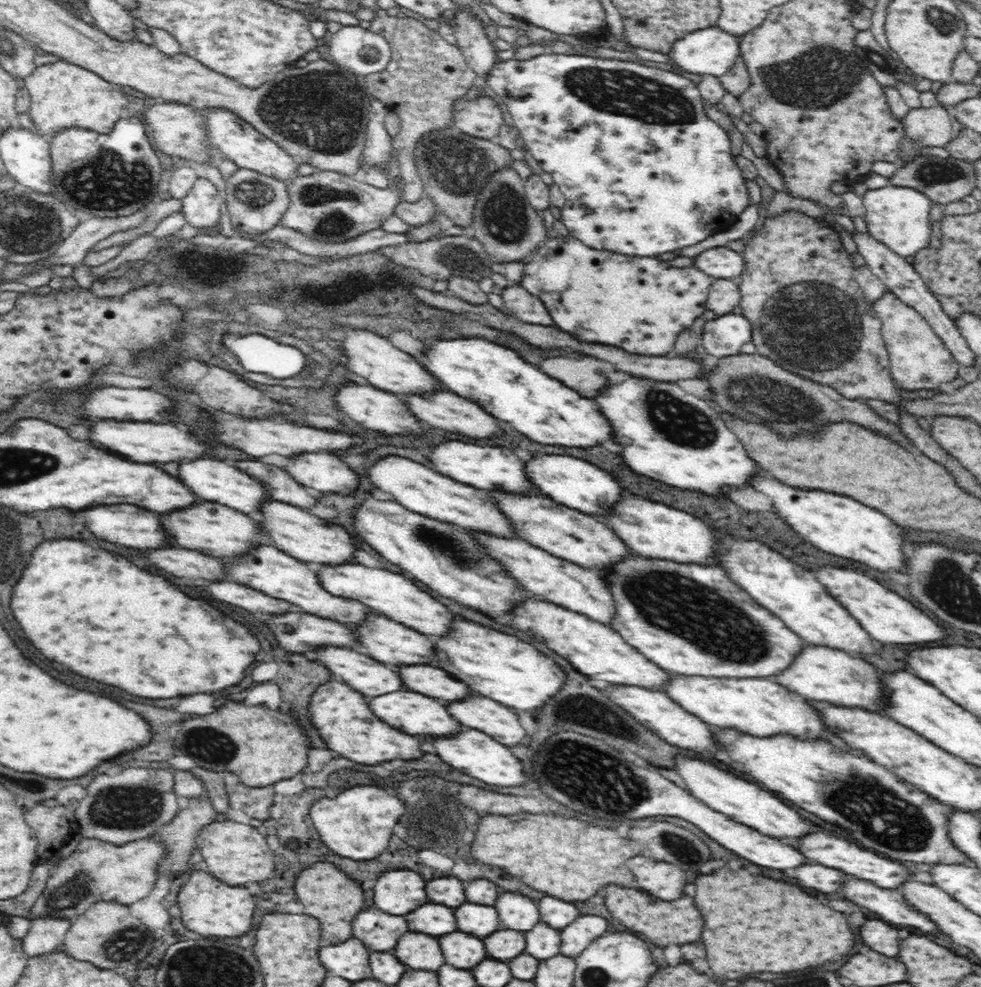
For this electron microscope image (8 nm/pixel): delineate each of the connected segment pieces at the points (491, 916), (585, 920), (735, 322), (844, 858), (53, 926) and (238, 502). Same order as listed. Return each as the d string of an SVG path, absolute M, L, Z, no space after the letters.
M466 902L454 908L454 916L456 916L458 928L474 936L488 936L490 932L500 930L500 920L492 906L480 906L480 904Z
M580 915L574 922L570 922L560 933L561 954L574 959L584 951L592 940L606 933L608 922L598 916Z
M722 314L705 323L700 334L700 344L712 356L738 354L740 346L751 341L753 326L744 314Z
M822 832L804 836L798 844L798 850L806 858L810 858L810 860L822 864L822 866L842 870L846 874L852 874L852 876L860 878L860 880L870 880L870 882L874 882L876 886L882 886L882 888L894 888L894 886L898 886L898 882L902 882L902 878L910 878L908 868L904 868L902 864L898 864L894 860L888 860L888 858L882 858L882 856L874 854L872 850L862 850L860 846L850 844L848 840L842 840L842 838L836 838L836 836L826 836Z
M50 915L32 917L30 930L24 938L21 938L24 952L30 958L61 949L63 938L70 925L70 918L50 917Z
M194 460L194 462L186 462L178 468L178 476L182 478L182 482L200 498L210 500L210 502L218 502L230 508L236 508L240 512L246 514L246 510L254 510L254 506L258 506L258 502L266 502L268 494L264 490L264 486L256 480L252 480L250 476L242 474L238 468L228 466L222 460Z

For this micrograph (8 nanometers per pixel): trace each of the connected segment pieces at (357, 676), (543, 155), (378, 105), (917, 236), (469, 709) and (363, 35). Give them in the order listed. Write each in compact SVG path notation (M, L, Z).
M322 648L322 664L332 670L338 680L344 680L348 686L358 690L364 696L378 696L400 690L398 674L388 666L366 658L360 652L348 648Z
M540 54L529 60L506 60L496 62L486 72L481 81L490 87L504 102L508 114L512 116L514 128L518 128L527 150L532 154L544 171L552 175L553 182L565 196L565 205L561 208L561 221L570 235L586 246L598 250L609 250L630 256L652 257L664 252L674 252L678 248L692 246L704 238L716 234L733 222L734 218L748 206L748 192L744 186L742 170L734 162L730 150L729 135L716 122L706 115L702 104L702 95L693 81L658 68L642 66L636 62L620 62L608 58L579 56L572 54Z
M371 97L367 118L367 120L370 120L370 128L366 128L365 147L363 148L366 166L386 162L386 158L392 150L392 140L390 140L390 136L386 134L386 128L384 128L384 116L389 116L390 113L386 104Z
M886 185L879 189L869 189L862 201L865 206L862 217L872 238L903 257L914 257L922 249L929 251L936 232L929 221L929 210L935 204L924 193L907 186Z
M474 696L464 702L448 704L448 712L464 726L490 734L500 744L512 746L526 738L526 730L520 726L518 716L498 702L482 696Z
M342 26L334 32L330 36L328 54L333 64L357 75L380 72L388 67L393 57L391 46L382 35L360 26Z

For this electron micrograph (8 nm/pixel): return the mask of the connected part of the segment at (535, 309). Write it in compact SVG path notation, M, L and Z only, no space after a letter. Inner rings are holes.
M516 284L499 291L505 304L505 310L527 324L550 326L552 317L548 314L545 304L530 291Z

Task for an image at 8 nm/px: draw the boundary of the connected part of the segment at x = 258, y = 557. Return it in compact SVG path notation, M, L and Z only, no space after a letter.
M269 544L260 545L260 548L254 550L250 556L242 556L232 564L226 562L226 568L228 568L228 576L236 578L240 584L256 588L259 592L270 594L274 598L282 598L290 604L300 606L304 612L322 618L338 620L338 622L358 622L362 614L370 614L366 606L358 606L358 602L346 602L346 598L327 592L318 581L316 566L299 561Z

